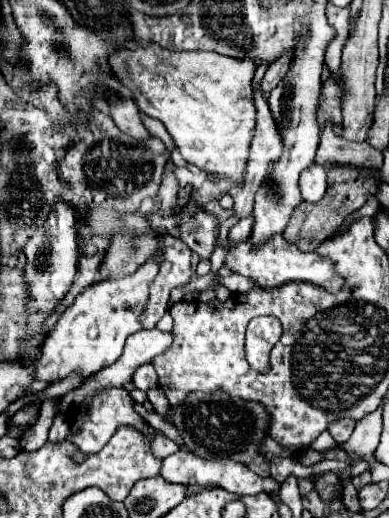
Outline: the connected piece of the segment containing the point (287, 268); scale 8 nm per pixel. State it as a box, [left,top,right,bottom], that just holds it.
[226,235,346,293]

